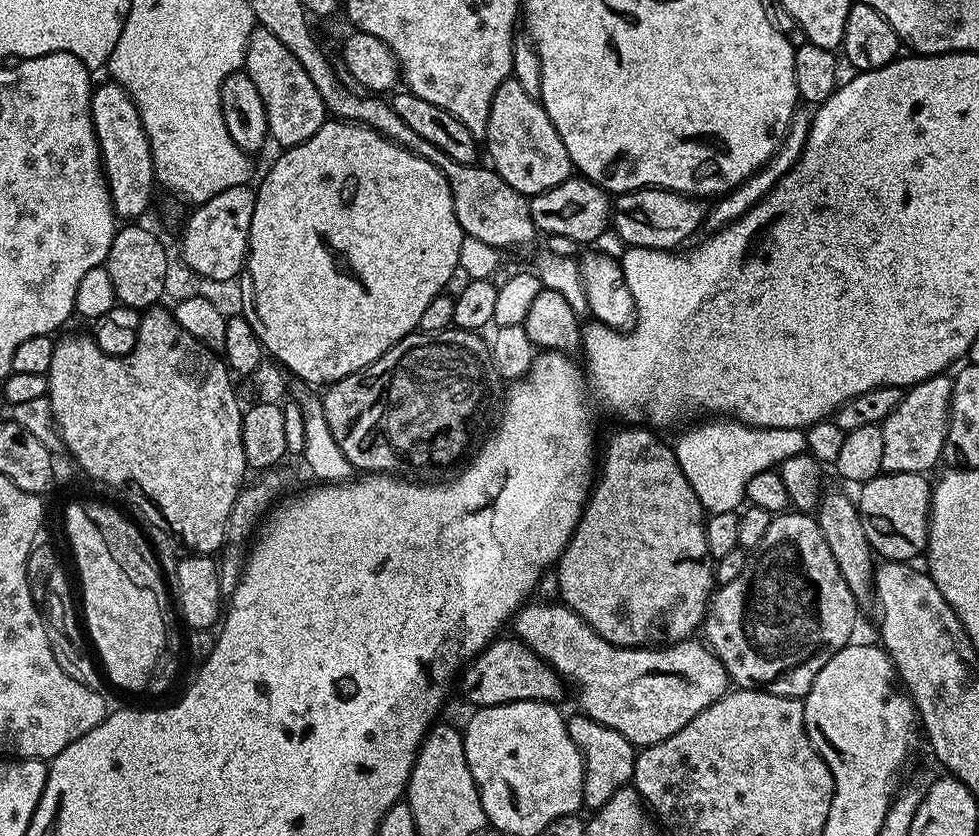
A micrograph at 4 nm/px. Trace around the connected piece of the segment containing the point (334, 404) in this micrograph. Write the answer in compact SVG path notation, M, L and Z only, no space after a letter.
M455 326L447 328L445 332L422 332L417 330L410 333L406 338L402 338L394 346L390 346L390 350L386 350L386 354L382 354L382 358L378 358L370 366L362 369L361 372L355 372L336 381L335 384L327 385L322 396L324 417L330 426L330 434L334 434L334 442L338 442L342 454L346 454L346 458L352 464L353 469L364 474L399 474L404 478L432 478L435 477L432 475L435 474L436 468L450 467L467 450L468 443L484 427L487 429L497 419L498 409L502 404L501 389L499 392L498 389L492 388L495 384L498 384L498 377L492 369L492 361L489 360L489 341L485 338L483 340L482 337L483 335L480 332L467 332L466 329Z

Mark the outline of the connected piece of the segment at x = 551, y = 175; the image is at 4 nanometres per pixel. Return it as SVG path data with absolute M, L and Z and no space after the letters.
M513 76L505 79L495 91L484 143L488 148L493 171L509 182L514 190L529 198L571 177L572 160L543 104L530 98Z

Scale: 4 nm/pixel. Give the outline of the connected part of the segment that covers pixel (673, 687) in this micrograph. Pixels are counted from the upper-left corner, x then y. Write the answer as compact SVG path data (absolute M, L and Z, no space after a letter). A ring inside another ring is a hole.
M525 603L514 616L515 635L520 643L534 650L571 687L576 687L583 715L618 730L634 746L648 748L678 734L686 722L729 691L728 672L712 649L699 639L679 640L667 646L619 648L598 635L567 604L532 603Z

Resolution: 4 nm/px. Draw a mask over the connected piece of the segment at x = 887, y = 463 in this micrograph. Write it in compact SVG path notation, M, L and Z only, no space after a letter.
M941 374L939 376L931 376L926 378L921 384L913 384L911 388L907 389L902 398L902 402L898 402L898 406L894 406L894 410L886 417L883 424L880 425L882 430L882 466L880 467L881 473L886 472L923 472L925 474L931 473L931 468L941 463L944 455L944 439L948 433L948 407L952 401L952 382L953 377L948 374Z

